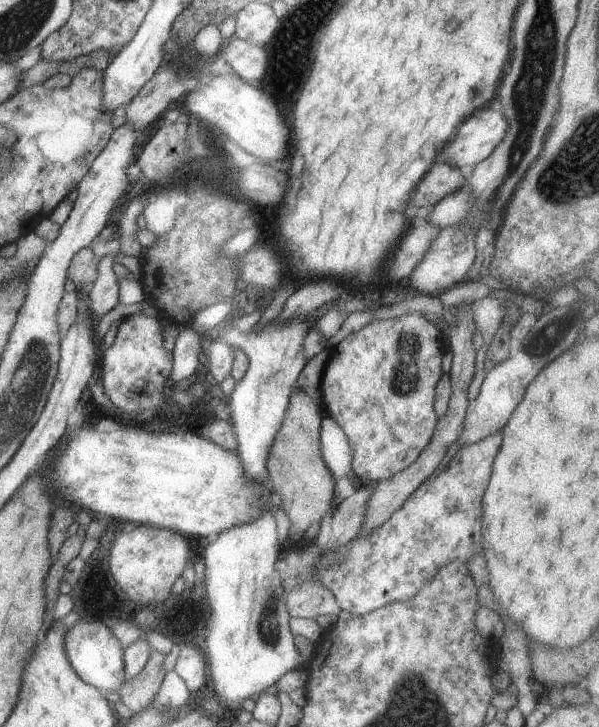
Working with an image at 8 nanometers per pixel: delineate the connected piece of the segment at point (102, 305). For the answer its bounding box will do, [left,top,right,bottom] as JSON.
[88,254,120,323]

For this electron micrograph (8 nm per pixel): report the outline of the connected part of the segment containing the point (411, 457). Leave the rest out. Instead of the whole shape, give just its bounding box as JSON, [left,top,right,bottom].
[318,312,448,484]

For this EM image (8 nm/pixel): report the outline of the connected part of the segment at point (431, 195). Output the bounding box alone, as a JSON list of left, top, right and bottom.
[410,161,467,211]

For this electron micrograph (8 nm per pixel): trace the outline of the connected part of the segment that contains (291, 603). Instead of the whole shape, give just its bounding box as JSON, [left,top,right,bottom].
[285,580,341,619]

